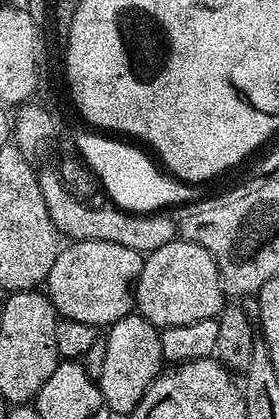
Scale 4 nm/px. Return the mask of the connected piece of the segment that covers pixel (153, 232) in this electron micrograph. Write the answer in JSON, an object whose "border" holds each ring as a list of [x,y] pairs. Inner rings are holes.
{"border":[[[42,167],[37,173],[39,190],[43,190],[43,202],[47,202],[47,214],[51,214],[51,222],[58,233],[70,241],[90,240],[91,242],[111,242],[115,246],[127,246],[127,250],[135,250],[148,254],[159,250],[159,246],[167,246],[167,242],[178,239],[176,219],[169,214],[146,214],[144,212],[127,212],[123,208],[108,206],[96,208],[93,202],[77,199],[66,187],[58,173],[52,168]]]}

